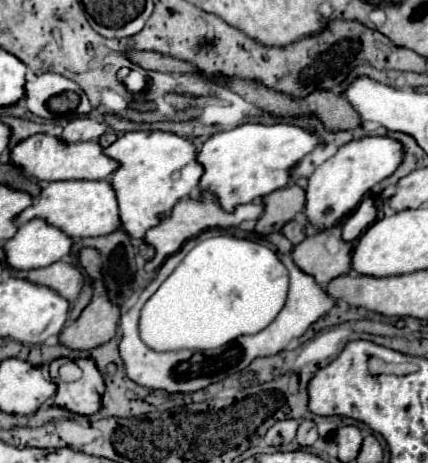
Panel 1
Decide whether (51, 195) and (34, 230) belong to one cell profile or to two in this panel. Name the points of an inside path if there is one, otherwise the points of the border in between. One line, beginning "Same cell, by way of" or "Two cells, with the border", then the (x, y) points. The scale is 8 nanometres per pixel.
Two cells, with the border (19, 225), (36, 218), (41, 218), (46, 221), (46, 224), (59, 228), (64, 234), (73, 239)

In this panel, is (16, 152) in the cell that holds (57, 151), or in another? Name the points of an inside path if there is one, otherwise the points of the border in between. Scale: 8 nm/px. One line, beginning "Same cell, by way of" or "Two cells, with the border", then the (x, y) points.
Same cell, by way of (43, 161)

